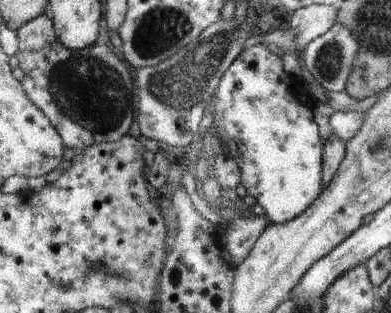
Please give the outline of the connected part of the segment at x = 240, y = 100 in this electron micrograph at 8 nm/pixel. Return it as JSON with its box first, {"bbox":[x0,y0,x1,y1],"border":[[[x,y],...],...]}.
{"bbox":[213,44,323,224],"border":[[[257,44],[242,50],[231,66],[223,73],[215,94],[215,114],[213,126],[223,144],[227,156],[235,159],[243,184],[256,203],[263,207],[265,216],[273,223],[285,224],[303,215],[321,192],[321,160],[323,144],[317,134],[317,124],[313,122],[313,112],[299,100],[301,90],[293,90],[291,76],[281,68],[281,58],[269,52],[265,46]]]}

